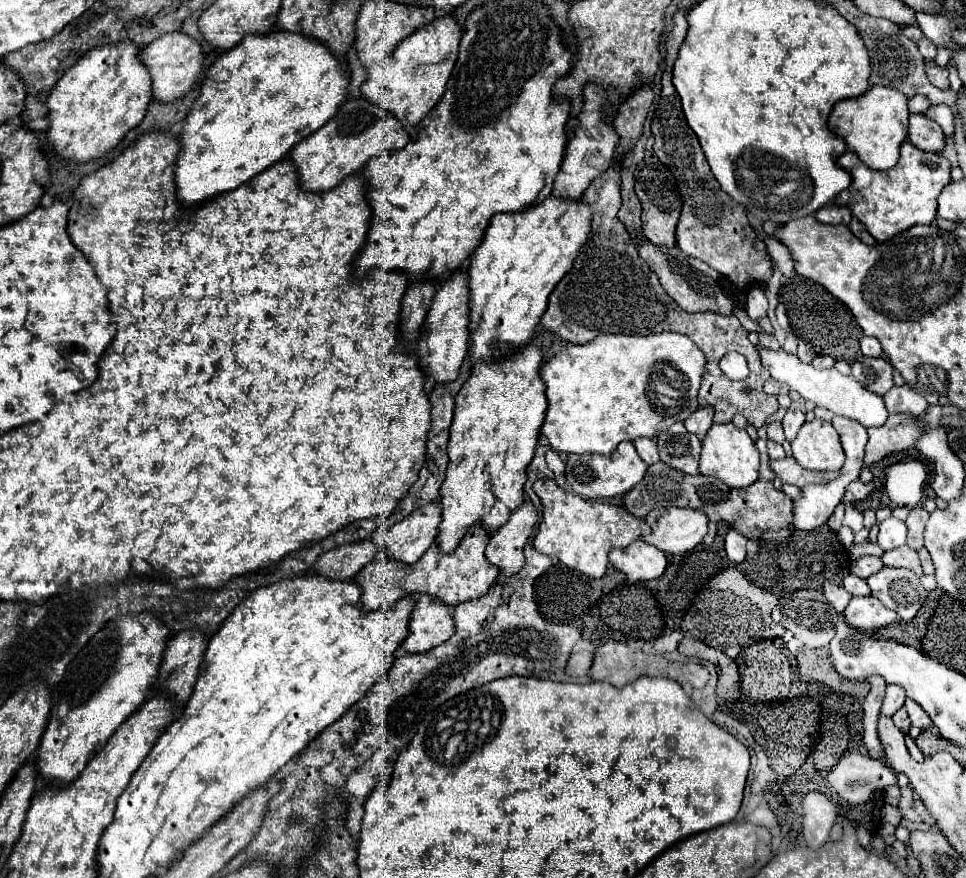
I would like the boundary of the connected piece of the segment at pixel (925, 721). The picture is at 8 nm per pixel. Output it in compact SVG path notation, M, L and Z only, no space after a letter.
M907 699L907 701L905 701L905 709L907 709L907 713L909 713L911 725L915 725L915 727L919 727L919 729L929 729L929 727L931 727L929 715L927 715L913 699Z

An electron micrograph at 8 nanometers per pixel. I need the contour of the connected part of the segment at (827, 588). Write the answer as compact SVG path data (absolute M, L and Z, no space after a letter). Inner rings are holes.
M823 583L823 595L825 599L835 605L841 613L845 611L845 607L849 605L851 601L851 595L841 587L841 585L835 585L835 583Z

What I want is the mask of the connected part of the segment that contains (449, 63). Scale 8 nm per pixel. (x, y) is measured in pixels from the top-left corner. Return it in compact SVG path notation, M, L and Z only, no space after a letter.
M451 15L437 17L433 23L419 27L395 47L391 57L373 63L367 69L367 79L361 85L361 93L365 99L391 111L397 119L401 119L401 123L405 123L405 127L419 123L445 93L447 79L457 61L461 37L463 29Z

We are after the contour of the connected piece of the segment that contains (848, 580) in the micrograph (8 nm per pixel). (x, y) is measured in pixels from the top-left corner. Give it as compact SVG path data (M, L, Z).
M847 575L847 577L843 579L843 587L845 587L851 595L855 595L855 597L867 597L867 595L869 595L869 585L867 585L867 581L863 581L863 579L855 577L855 575Z

